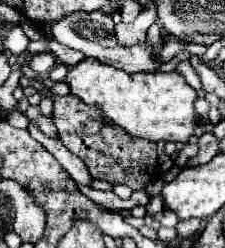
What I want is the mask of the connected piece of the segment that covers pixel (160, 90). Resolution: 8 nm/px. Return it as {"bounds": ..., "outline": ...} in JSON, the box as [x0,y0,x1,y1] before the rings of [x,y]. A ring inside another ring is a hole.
{"bounds":[67,60,197,144],"outline":[[[83,60],[69,68],[67,84],[71,94],[81,98],[85,104],[97,104],[103,108],[109,122],[127,130],[127,134],[145,138],[151,142],[183,142],[187,144],[197,126],[197,112],[193,102],[197,92],[177,72],[139,72],[127,74],[119,68],[107,66],[99,60]]]}

